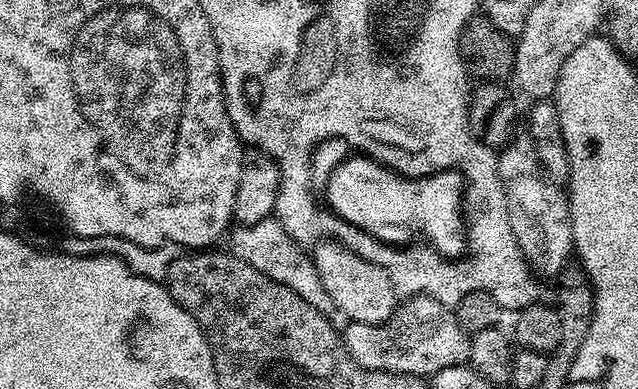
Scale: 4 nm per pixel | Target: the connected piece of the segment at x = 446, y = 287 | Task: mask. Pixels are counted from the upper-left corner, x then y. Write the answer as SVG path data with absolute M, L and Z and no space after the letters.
M464 180L464 214L468 229L467 255L464 258L450 259L430 246L394 246L380 241L369 244L368 233L348 223L340 225L339 236L341 240L353 237L353 244L357 244L361 252L377 256L377 264L382 264L388 270L392 285L400 297L429 295L455 308L467 294L485 291L491 293L504 310L522 310L529 304L538 303L539 296L533 286L535 276L515 238L511 218L473 216L473 180Z

